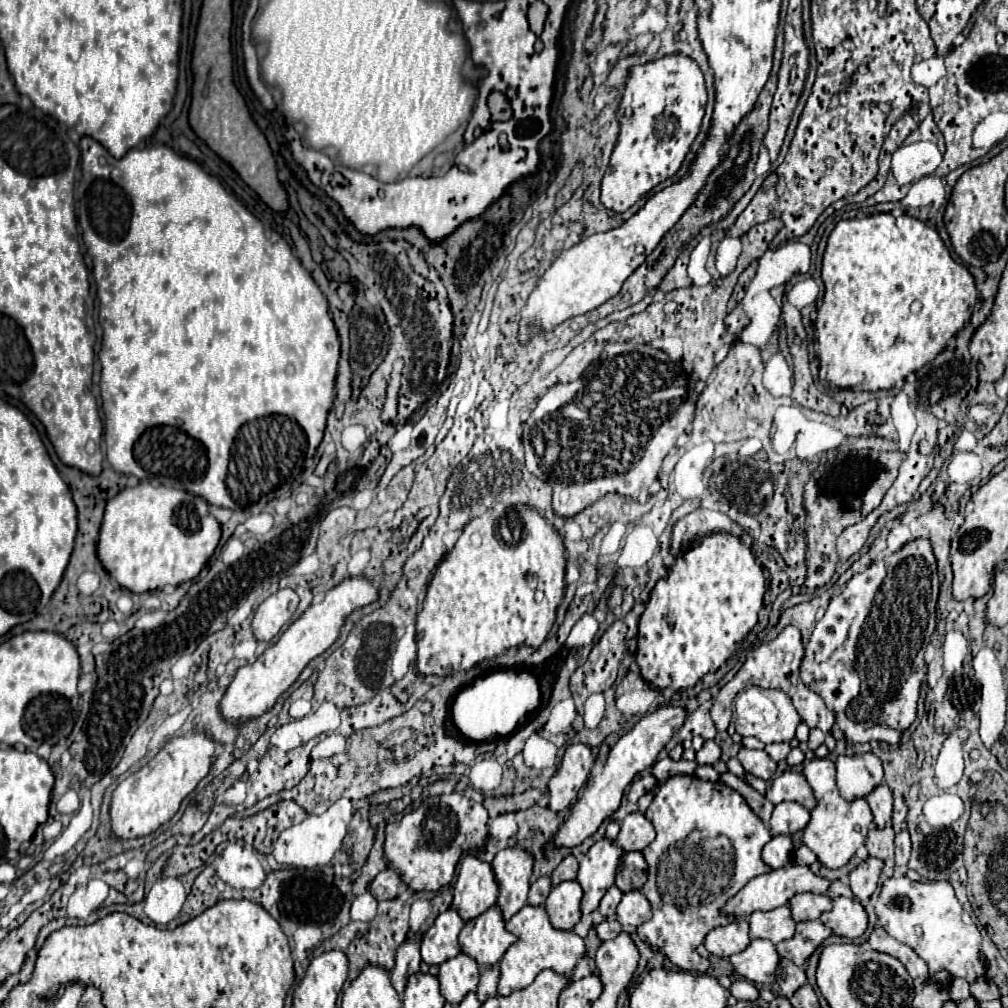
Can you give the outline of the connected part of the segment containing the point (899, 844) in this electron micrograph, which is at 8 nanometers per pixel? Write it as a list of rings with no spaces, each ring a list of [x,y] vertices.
[[[903,830],[895,836],[895,860],[899,868],[907,866],[909,854],[911,854],[911,840],[909,840],[909,832]]]

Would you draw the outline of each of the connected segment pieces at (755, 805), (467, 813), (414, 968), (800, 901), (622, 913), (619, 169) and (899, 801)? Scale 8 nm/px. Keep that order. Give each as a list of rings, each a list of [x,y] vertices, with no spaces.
[[[731,772],[721,774],[721,782],[727,784],[727,786],[731,786],[733,790],[737,790],[737,792],[747,800],[749,808],[751,808],[765,824],[769,824],[769,818],[771,818],[771,812],[773,812],[773,804],[767,802],[765,796],[761,796],[759,792],[755,792],[749,784],[745,784],[743,780],[739,780],[739,778],[733,776]]]
[[[459,792],[443,794],[437,798],[423,798],[417,810],[405,814],[401,822],[393,822],[385,828],[385,856],[395,872],[403,878],[407,888],[413,892],[433,890],[447,886],[453,878],[457,862],[467,852],[483,852],[489,814],[483,804],[467,800]]]
[[[407,938],[395,956],[395,968],[391,970],[391,984],[403,1000],[403,986],[407,986],[407,978],[421,970],[421,956],[419,956],[419,938]]]
[[[797,894],[791,898],[791,910],[793,910],[793,920],[803,922],[803,920],[817,920],[823,912],[831,910],[833,900],[823,894]]]
[[[639,890],[623,894],[617,906],[617,920],[623,928],[639,928],[649,918],[651,918],[651,906]]]
[[[681,54],[635,66],[619,106],[619,140],[601,184],[601,202],[611,212],[625,212],[657,184],[675,176],[699,134],[707,90],[699,66]]]
[[[895,796],[895,806],[893,806],[893,824],[899,824],[899,822],[905,822],[907,818],[907,804],[903,800],[903,796]]]

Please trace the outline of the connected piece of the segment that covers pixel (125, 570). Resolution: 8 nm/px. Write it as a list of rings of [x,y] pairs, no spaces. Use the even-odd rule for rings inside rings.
[[[141,482],[137,488],[125,488],[105,506],[105,520],[99,532],[97,554],[113,580],[131,592],[149,592],[165,586],[179,586],[199,576],[221,540],[221,524],[209,512],[209,504],[191,492]]]

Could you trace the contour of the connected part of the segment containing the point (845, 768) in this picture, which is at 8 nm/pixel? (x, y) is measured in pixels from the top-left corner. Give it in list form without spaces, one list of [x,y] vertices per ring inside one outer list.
[[[873,754],[839,756],[837,758],[837,788],[847,802],[855,798],[867,798],[875,786],[883,784],[881,760]]]

